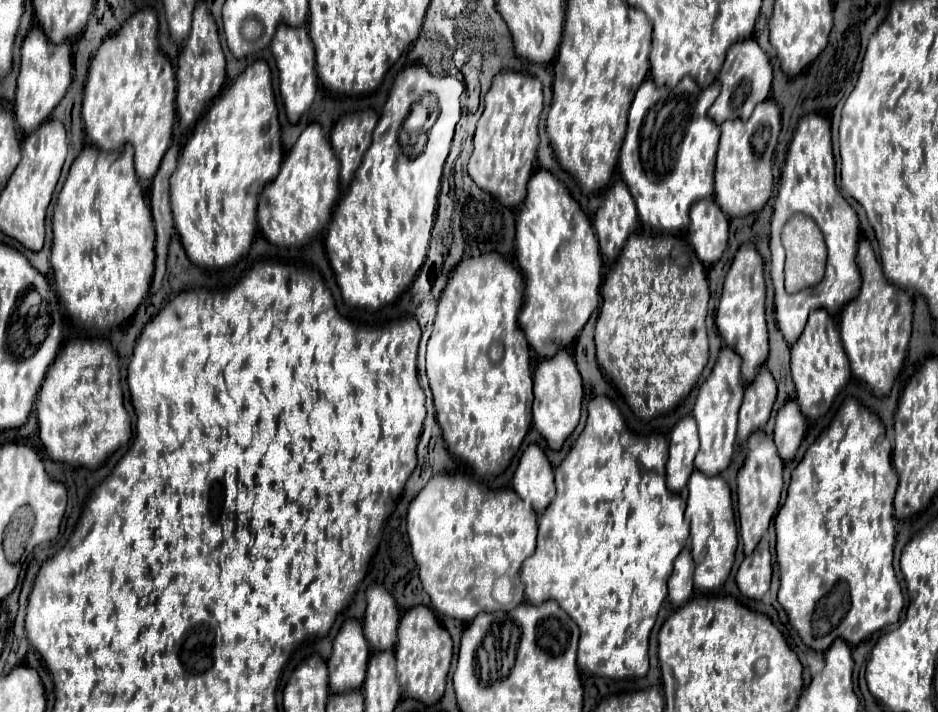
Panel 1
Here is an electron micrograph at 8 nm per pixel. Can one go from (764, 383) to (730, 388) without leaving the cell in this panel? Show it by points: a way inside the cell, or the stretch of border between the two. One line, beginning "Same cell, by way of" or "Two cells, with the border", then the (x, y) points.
Two cells, with the border (738, 444), (738, 413), (744, 398), (744, 391), (746, 385)

